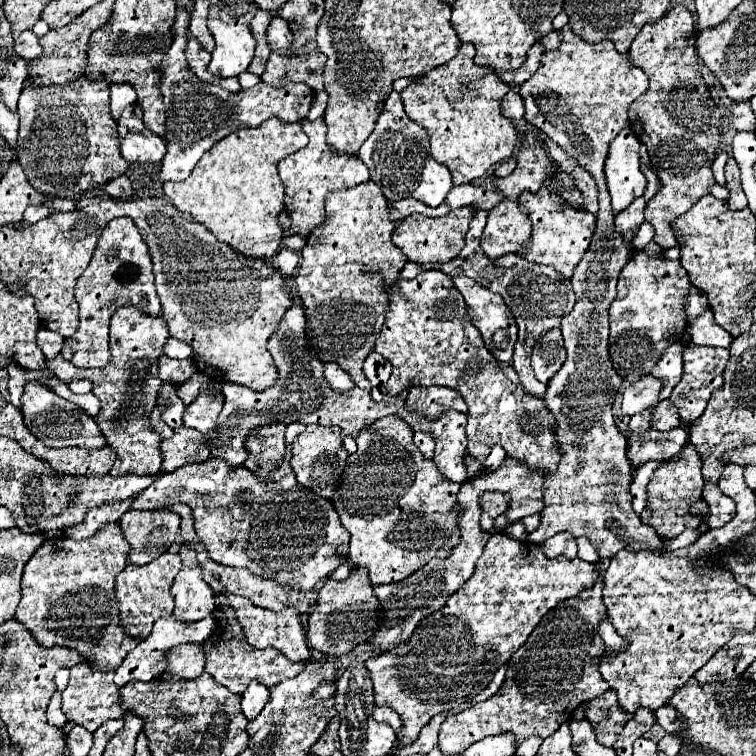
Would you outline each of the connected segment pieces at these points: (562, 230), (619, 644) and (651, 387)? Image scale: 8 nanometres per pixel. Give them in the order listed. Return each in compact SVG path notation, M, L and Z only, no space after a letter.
M547 185L535 195L533 193L521 195L521 205L529 209L529 217L533 221L531 247L529 251L523 251L521 255L533 263L551 265L557 271L561 271L565 277L571 277L573 269L583 259L585 251L589 249L589 243L595 231L595 215L589 211L577 211L571 205L563 203L563 199L553 195Z
M605 619L603 623L601 623L601 627L599 627L599 635L601 635L601 639L605 641L605 645L607 645L607 649L613 649L613 651L623 651L625 647L627 647L627 639L623 639L615 629L613 629L613 625L609 623L609 619Z
M651 375L641 377L637 383L629 385L629 387L623 391L623 405L621 405L623 413L635 415L635 413L639 413L641 409L651 407L651 405L657 401L659 391L661 391L661 385L657 383L657 379L653 379Z

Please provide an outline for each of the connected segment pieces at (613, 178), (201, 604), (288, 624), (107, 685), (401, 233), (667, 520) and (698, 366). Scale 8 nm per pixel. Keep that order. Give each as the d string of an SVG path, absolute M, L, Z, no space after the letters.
M625 127L609 145L605 179L615 215L627 209L633 199L641 197L647 187L647 179L639 167L639 147L641 141L633 135L631 127Z
M181 545L179 557L183 561L183 567L171 587L171 595L175 599L173 615L185 621L201 621L213 613L215 593L203 581L197 553L189 545Z
M225 593L225 595L229 597L229 601L231 601L231 605L237 613L237 621L243 627L243 633L245 633L245 639L249 641L249 645L253 645L257 649L275 647L281 653L285 653L285 657L291 659L291 661L305 661L305 663L311 661L309 649L307 649L307 643L305 643L305 631L303 631L303 625L301 625L297 611L293 611L293 609L285 609L281 613L265 611L265 609L253 607L249 603L249 599L241 599L241 597L229 595L229 593Z
M79 663L71 669L69 685L63 691L63 713L69 721L83 725L89 733L99 729L103 723L111 719L123 717L123 711L119 707L119 687L113 685L113 673L111 671L93 671L87 663Z
M461 207L461 209L455 209L455 211L451 211L443 217L411 215L395 227L391 241L413 263L447 263L461 253L461 249L465 245L465 235L467 235L467 229L469 229L469 221L475 217L475 213L477 213L475 207Z
M687 443L681 451L681 457L677 461L663 463L649 479L647 485L647 501L649 505L641 511L641 521L645 525L651 525L657 529L659 535L665 535L667 539L677 537L685 529L697 529L701 525L701 515L691 513L691 505L701 499L705 479L701 475L701 457L697 455L697 449Z
M689 345L683 351L683 379L681 383L673 389L671 393L671 401L677 405L679 415L685 423L691 423L695 419L699 419L707 407L709 395L721 387L723 383L723 369L725 363L729 359L729 349L715 349L715 347L697 347L697 345Z

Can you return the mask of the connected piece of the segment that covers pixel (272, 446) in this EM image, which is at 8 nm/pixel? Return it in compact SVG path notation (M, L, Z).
M261 425L247 437L249 457L243 467L255 473L263 483L271 483L271 471L283 463L285 457L285 425Z

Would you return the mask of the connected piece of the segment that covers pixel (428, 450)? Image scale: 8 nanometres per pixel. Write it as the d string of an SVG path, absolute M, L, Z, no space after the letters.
M417 431L413 435L413 443L417 445L417 449L423 453L425 459L431 459L433 457L433 449L435 449L435 443L433 443L433 437L431 435L425 435L421 431Z

